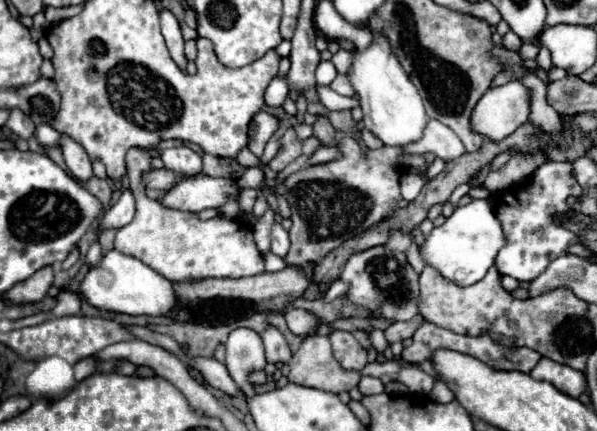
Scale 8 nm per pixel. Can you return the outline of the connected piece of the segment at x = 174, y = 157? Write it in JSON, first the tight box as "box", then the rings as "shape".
{"box":[162,146,202,174],"shape":[[[188,146],[164,150],[162,152],[162,162],[168,170],[174,170],[174,172],[198,174],[202,170],[202,156]]]}

